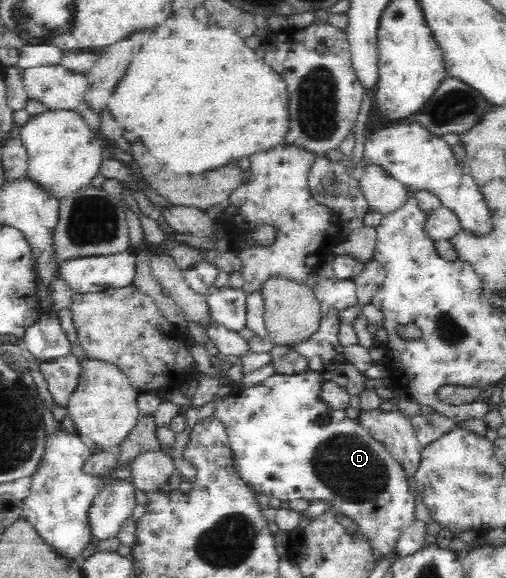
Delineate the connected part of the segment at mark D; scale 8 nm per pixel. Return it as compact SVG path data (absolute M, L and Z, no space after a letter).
M311 369L302 374L276 372L259 384L243 389L237 388L232 394L234 398L228 396L222 402L214 399L200 408L190 406L185 414L188 426L184 433L176 436L169 454L181 475L194 480L197 466L185 458L190 436L201 418L218 418L227 433L232 453L232 467L250 490L281 501L296 498L307 498L312 501L334 500L332 507L353 518L369 541L384 554L397 543L400 530L412 520L416 496L410 492L410 485L400 463L388 454L386 447L377 442L360 423L346 417L345 411L334 410L322 400L321 390L325 382L322 373Z

